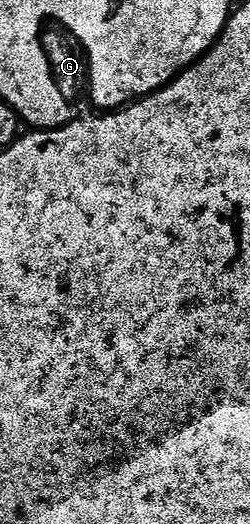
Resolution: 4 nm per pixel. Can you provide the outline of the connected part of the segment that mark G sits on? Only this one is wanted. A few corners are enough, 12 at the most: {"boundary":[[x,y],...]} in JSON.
{"boundary":[[37,20],[37,48],[65,104],[65,124],[118,116],[169,84],[121,104],[97,100],[93,52],[61,20]]}

